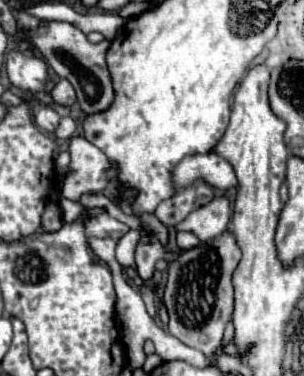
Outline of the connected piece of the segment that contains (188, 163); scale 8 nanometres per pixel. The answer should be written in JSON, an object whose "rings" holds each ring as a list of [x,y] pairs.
{"rings":[[[196,154],[186,156],[174,170],[172,170],[172,186],[174,190],[186,188],[194,184],[196,180],[202,180],[218,190],[228,190],[236,186],[236,174],[228,160],[224,160],[218,154]]]}

